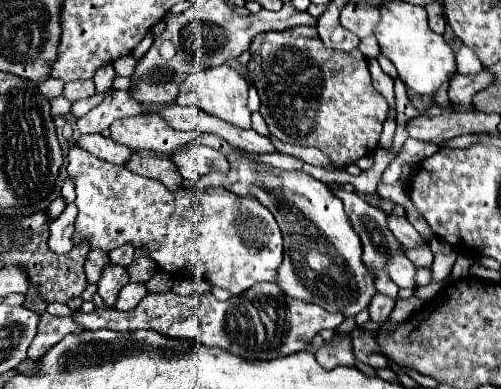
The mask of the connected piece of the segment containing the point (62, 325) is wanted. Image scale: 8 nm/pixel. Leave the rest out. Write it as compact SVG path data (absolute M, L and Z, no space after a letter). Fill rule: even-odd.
M43 313L41 321L39 321L37 335L35 335L33 343L29 345L27 357L33 359L33 361L37 361L47 349L51 349L55 343L59 343L65 335L81 331L81 329L83 327L77 325L71 317L55 317L55 315Z

